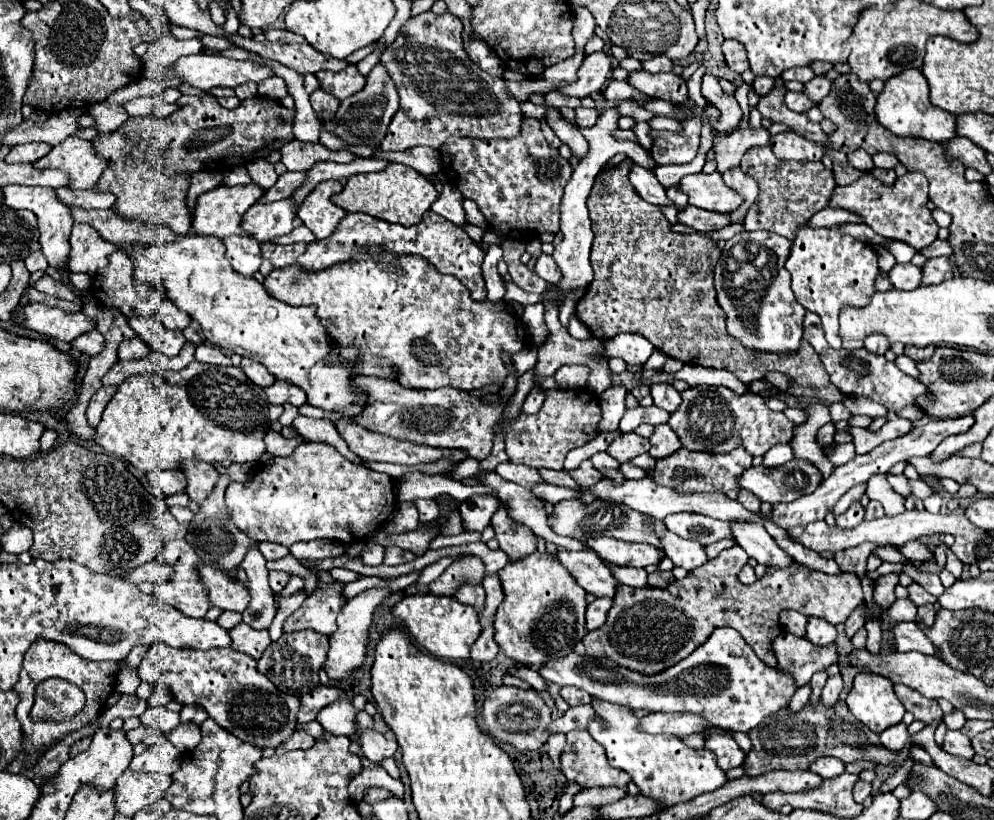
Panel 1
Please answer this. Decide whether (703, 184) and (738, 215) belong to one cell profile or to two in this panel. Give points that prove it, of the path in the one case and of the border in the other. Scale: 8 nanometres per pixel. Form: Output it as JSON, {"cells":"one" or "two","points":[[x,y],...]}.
{"cells":"two","points":[[723,174],[724,183],[742,195],[744,200],[740,208],[729,214]]}

